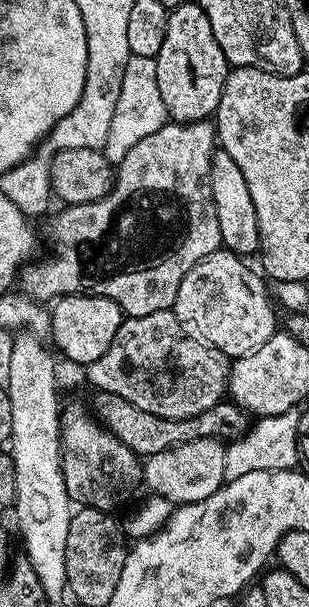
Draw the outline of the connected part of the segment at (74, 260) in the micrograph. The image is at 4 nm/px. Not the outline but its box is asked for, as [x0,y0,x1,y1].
[16,121,222,317]

